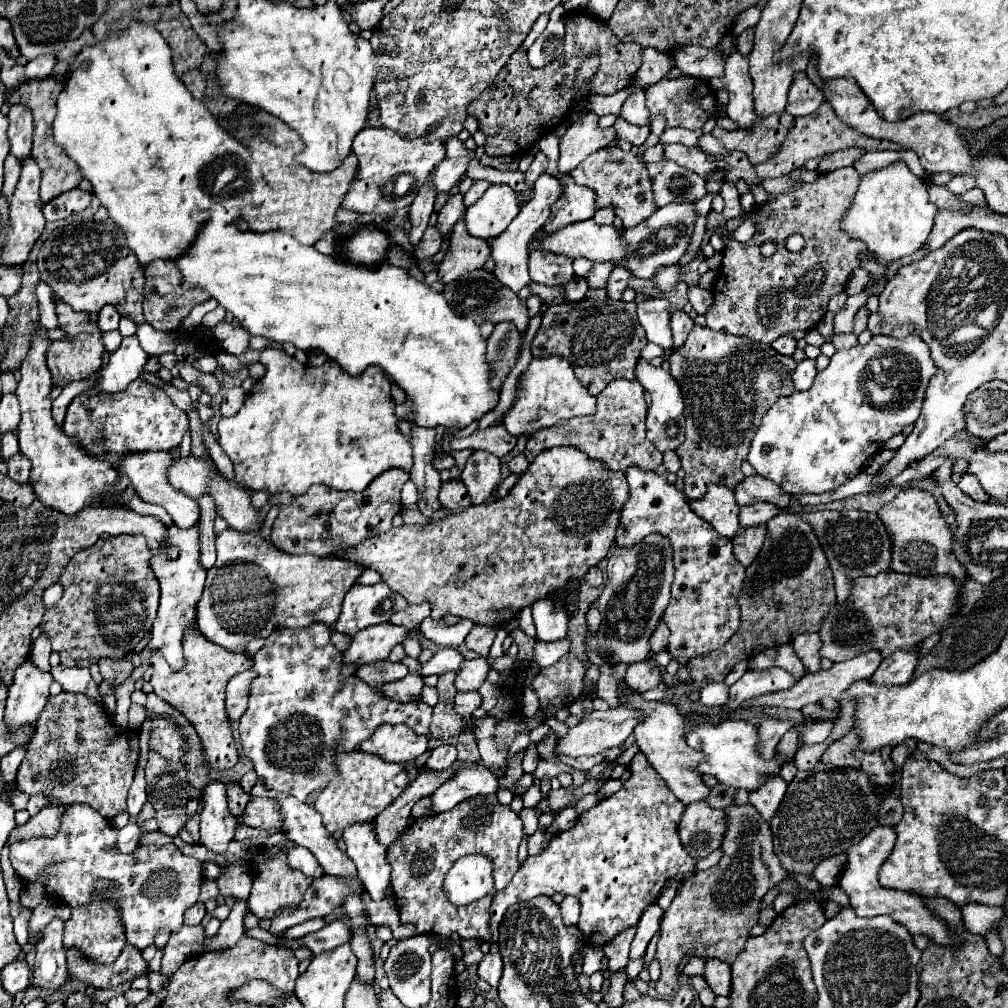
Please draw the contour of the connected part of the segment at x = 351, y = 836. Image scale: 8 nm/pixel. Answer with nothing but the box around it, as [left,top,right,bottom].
[343,822,391,902]

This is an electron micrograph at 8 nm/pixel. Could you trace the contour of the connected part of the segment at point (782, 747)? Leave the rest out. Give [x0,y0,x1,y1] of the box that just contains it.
[777,728,797,760]

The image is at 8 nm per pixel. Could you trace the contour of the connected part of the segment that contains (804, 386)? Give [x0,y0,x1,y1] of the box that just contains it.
[793,360,815,390]

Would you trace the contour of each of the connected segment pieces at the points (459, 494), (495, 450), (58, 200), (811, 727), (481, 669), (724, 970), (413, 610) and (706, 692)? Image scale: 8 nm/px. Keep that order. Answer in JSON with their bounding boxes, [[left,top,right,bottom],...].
[[439,482,473,514],[451,426,517,456],[43,188,91,222],[795,720,833,744],[455,658,489,692],[705,960,731,996],[389,604,431,630],[701,684,727,708]]

